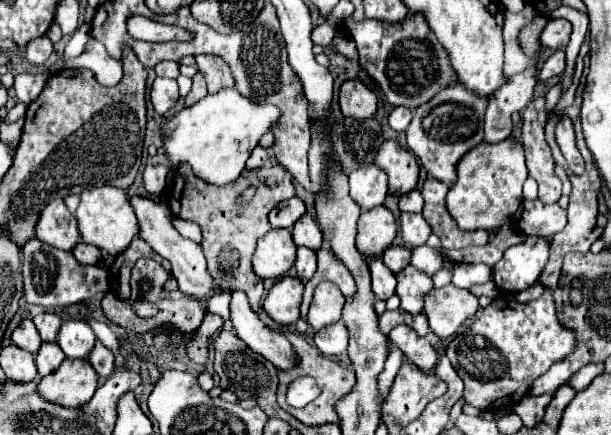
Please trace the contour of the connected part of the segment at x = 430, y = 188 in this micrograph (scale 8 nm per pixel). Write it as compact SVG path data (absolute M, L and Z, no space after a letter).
M425 180L423 184L423 216L427 224L431 226L431 232L441 238L443 248L465 248L465 246L485 246L489 240L489 232L477 230L477 232L463 232L459 230L457 222L449 216L445 208L445 196L449 188L439 180Z

